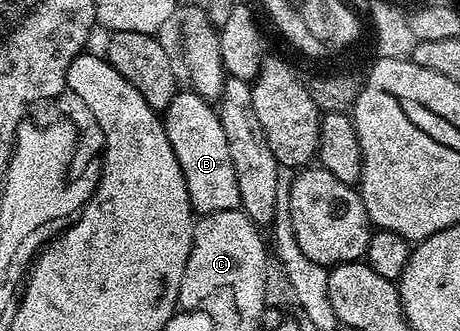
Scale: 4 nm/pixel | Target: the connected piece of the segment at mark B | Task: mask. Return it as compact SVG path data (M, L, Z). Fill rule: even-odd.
M179 91L164 110L164 124L195 214L239 208L242 200L240 187L236 187L236 167L232 163L232 151L228 151L224 127L220 127L217 108L193 91Z

